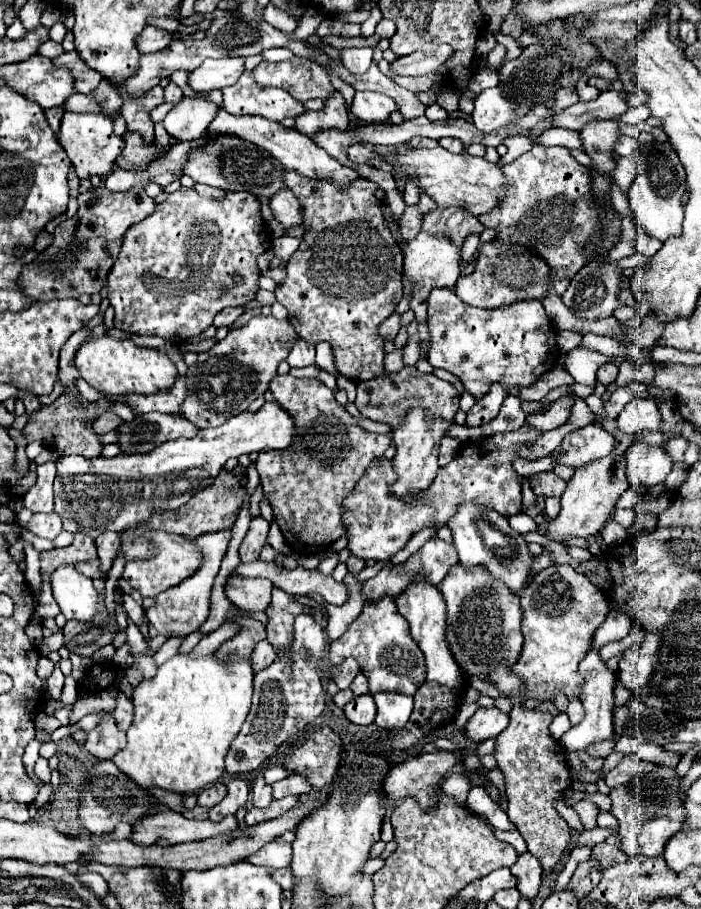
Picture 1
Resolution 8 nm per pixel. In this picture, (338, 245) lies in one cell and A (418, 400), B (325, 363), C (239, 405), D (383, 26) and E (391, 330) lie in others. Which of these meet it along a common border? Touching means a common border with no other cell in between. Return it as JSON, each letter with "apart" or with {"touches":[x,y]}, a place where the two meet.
{"A":{"touches":[371,378]},"B":{"touches":[332,353]},"C":{"touches":[293,328]},"D":"apart","E":{"touches":[380,324]}}

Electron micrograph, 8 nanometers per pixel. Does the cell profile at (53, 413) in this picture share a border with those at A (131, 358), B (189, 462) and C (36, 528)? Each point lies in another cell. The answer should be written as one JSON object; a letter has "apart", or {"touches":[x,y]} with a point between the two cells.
{"A":{"touches":[74,357]},"B":{"touches":[82,456]},"C":"apart"}

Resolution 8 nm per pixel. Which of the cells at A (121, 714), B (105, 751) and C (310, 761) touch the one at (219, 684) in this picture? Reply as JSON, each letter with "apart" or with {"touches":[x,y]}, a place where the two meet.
{"A":{"touches":[133,715]},"B":{"touches":[123,748]},"C":"apart"}

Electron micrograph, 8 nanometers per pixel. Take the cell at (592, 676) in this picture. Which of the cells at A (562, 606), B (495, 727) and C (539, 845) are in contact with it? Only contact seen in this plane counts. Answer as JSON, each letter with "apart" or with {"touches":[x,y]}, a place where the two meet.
{"A":{"touches":[581,674]},"B":"apart","C":{"touches":[562,745]}}

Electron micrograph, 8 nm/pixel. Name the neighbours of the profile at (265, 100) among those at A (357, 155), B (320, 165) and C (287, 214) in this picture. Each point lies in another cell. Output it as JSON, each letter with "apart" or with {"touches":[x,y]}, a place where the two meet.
{"A":"apart","B":{"touches":[249,115]},"C":"apart"}

